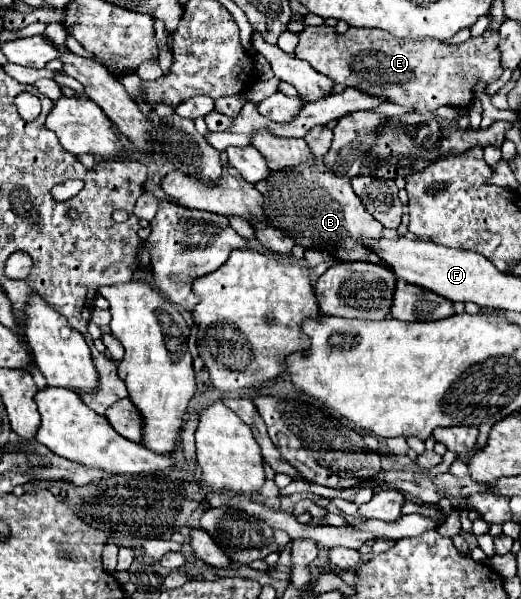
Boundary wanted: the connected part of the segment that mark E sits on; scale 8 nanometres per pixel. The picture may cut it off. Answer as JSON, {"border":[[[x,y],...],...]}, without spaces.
{"border":[[[307,26],[299,34],[299,44],[295,48],[295,58],[307,60],[317,72],[329,76],[337,84],[353,86],[359,90],[365,90],[367,94],[389,94],[395,104],[409,106],[419,114],[435,112],[439,106],[455,106],[465,108],[475,98],[475,84],[477,80],[483,80],[487,84],[495,82],[503,70],[501,70],[501,54],[497,50],[499,34],[487,30],[479,38],[469,38],[463,44],[451,46],[439,40],[401,40],[395,38],[383,30],[377,28],[349,28],[345,34],[337,34],[329,26]]]}

